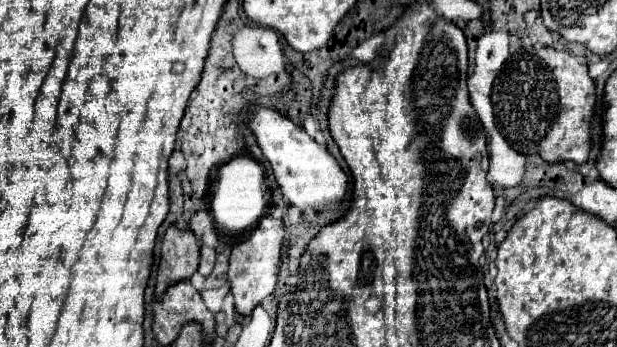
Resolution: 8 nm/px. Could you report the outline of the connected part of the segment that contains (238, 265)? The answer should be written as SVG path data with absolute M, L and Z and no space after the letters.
M267 214L261 218L259 226L255 230L251 230L249 236L245 236L241 242L237 242L233 246L231 264L229 264L229 284L231 284L231 292L235 296L235 310L239 314L249 316L251 310L257 304L261 304L261 300L267 298L275 290L279 266L281 266L283 236L285 236L283 220Z

